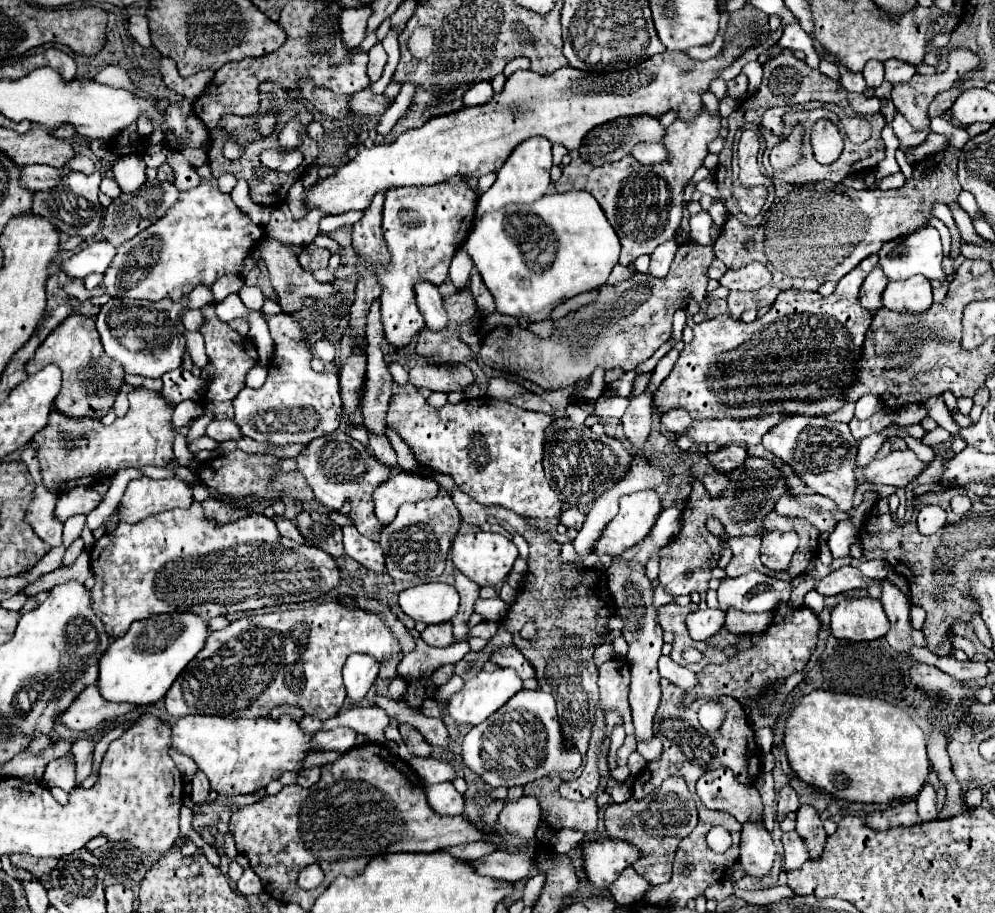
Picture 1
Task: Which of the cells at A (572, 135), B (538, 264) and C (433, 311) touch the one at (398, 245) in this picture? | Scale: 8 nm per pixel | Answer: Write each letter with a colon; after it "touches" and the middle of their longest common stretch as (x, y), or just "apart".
A: touches (427, 185)
B: touches (469, 233)
C: touches (415, 298)

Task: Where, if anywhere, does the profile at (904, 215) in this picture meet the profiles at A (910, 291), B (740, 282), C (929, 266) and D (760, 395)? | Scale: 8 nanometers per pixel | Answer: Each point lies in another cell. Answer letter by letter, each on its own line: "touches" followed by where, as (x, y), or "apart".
A: apart
B: touches (749, 290)
C: touches (900, 235)
D: touches (793, 288)

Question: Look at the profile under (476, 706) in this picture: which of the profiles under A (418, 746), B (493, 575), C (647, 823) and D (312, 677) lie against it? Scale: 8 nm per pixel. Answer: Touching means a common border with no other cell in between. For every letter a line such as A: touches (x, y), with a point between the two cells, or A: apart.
A: apart
B: apart
C: apart
D: apart

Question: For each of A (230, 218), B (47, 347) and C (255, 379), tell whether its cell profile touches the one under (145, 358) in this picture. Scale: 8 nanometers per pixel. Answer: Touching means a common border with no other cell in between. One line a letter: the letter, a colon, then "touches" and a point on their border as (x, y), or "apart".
A: touches (163, 299)
B: touches (104, 350)
C: apart

